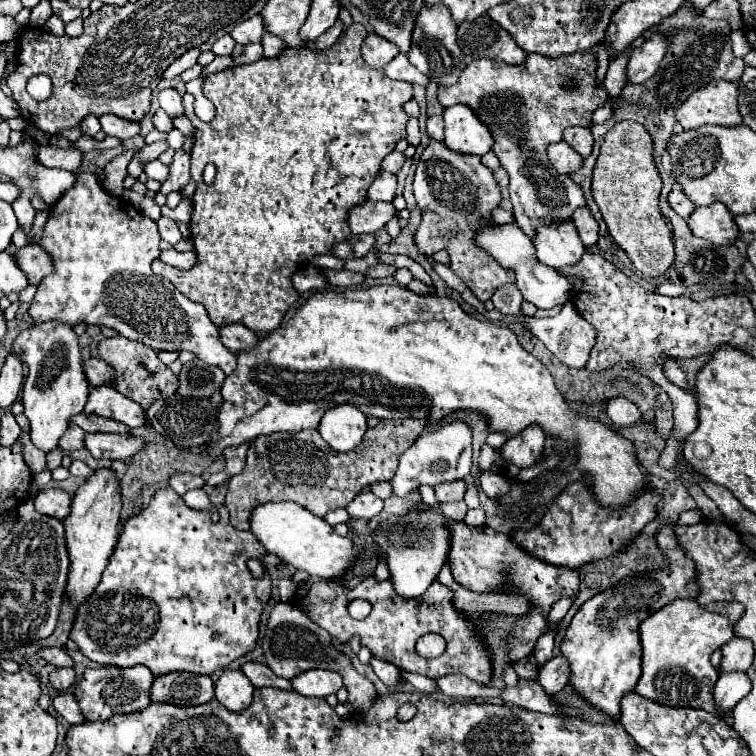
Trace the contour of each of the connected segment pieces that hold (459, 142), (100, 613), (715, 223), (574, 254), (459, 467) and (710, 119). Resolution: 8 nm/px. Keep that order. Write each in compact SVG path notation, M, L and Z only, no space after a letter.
M464 103L448 107L444 111L444 123L444 143L452 151L486 155L494 145L494 137L488 131L488 127L480 123L476 113L470 107L464 107Z
M160 489L156 491L154 499L150 501L150 505L146 509L142 509L140 513L136 513L134 517L128 519L128 523L124 525L124 531L120 533L118 545L114 549L114 553L110 555L110 563L102 573L102 579L96 587L96 593L92 597L88 597L76 613L76 621L74 627L70 631L70 639L78 645L78 649L96 663L102 665L118 665L118 667L134 667L134 665L146 665L156 677L158 675L166 675L172 671L190 671L190 673L200 673L200 675L212 675L218 669L228 667L234 659L242 657L244 653L252 651L258 639L258 621L260 621L260 611L262 605L270 599L270 591L272 591L272 583L270 577L266 575L264 579L256 581L252 579L246 561L256 557L260 559L266 551L264 547L260 547L260 543L256 541L256 537L252 537L250 531L236 531L232 529L232 525L228 523L228 511L226 507L220 507L220 523L212 523L210 513L208 511L194 511L190 507L184 505L182 497L178 497L172 489Z
M714 203L708 207L696 207L688 219L692 233L710 243L728 247L738 239L738 225L734 215L724 207L724 203Z
M572 221L556 227L540 227L534 237L534 247L538 251L538 259L556 271L578 263L586 253L586 247L580 241Z
M448 421L440 427L432 429L426 435L420 435L414 445L400 457L400 465L396 475L390 479L392 491L398 497L404 497L410 489L418 489L420 485L438 485L452 483L464 479L472 469L472 433L462 421Z
M718 79L700 87L680 105L676 119L684 129L696 129L702 125L740 125L736 85Z

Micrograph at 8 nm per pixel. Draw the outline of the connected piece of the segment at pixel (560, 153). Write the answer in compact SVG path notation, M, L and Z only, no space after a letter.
M564 141L548 145L548 159L558 173L572 173L582 165L582 155L576 155Z

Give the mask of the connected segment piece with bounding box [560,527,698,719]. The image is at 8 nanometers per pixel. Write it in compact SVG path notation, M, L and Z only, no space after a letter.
M662 527L656 535L660 549L670 559L670 567L664 571L650 571L644 575L632 575L618 585L598 593L586 601L574 615L560 645L560 653L568 659L570 679L568 685L596 711L618 719L620 701L626 693L634 691L640 679L640 635L638 625L654 611L672 603L674 599L696 599L698 585L694 581L694 563L678 547L672 527Z

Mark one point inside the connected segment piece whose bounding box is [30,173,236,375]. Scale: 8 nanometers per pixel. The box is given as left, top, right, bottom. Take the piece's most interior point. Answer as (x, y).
(102, 246)

